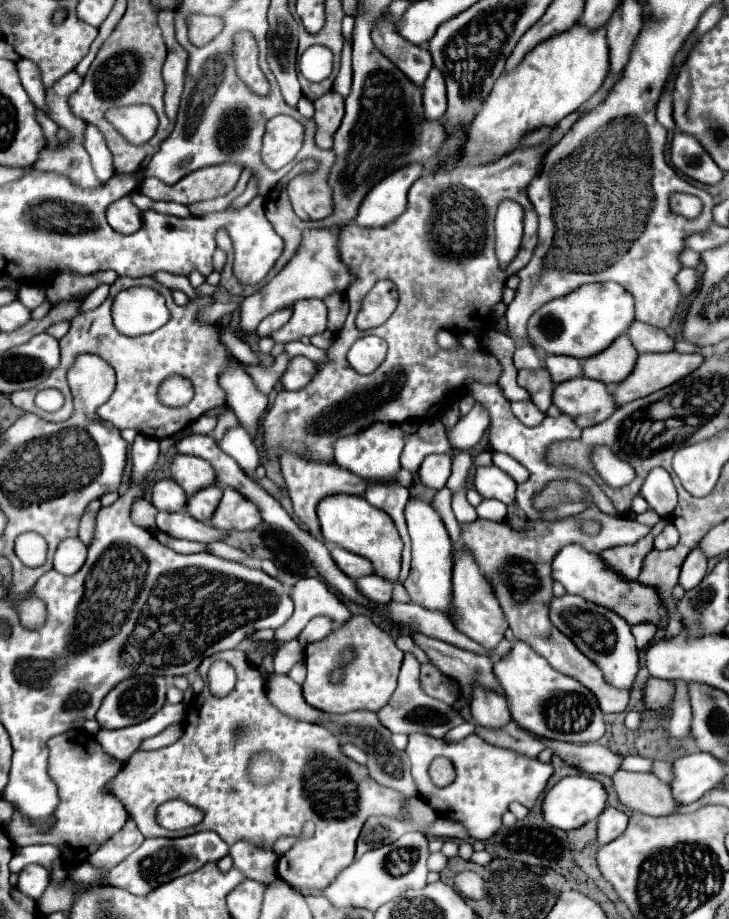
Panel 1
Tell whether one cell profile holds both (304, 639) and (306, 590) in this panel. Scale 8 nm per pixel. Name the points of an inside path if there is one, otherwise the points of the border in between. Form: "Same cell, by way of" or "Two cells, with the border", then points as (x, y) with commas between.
Two cells, with the border (297, 639), (303, 628), (313, 618), (326, 616), (334, 622), (335, 626)

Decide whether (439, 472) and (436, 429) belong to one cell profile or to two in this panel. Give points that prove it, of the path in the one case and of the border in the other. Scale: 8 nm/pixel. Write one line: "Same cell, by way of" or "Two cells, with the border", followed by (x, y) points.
Two cells, with the border (415, 474), (419, 471), (419, 468), (421, 467), (423, 460), (427, 456), (430, 456), (431, 454), (442, 454), (450, 452)

